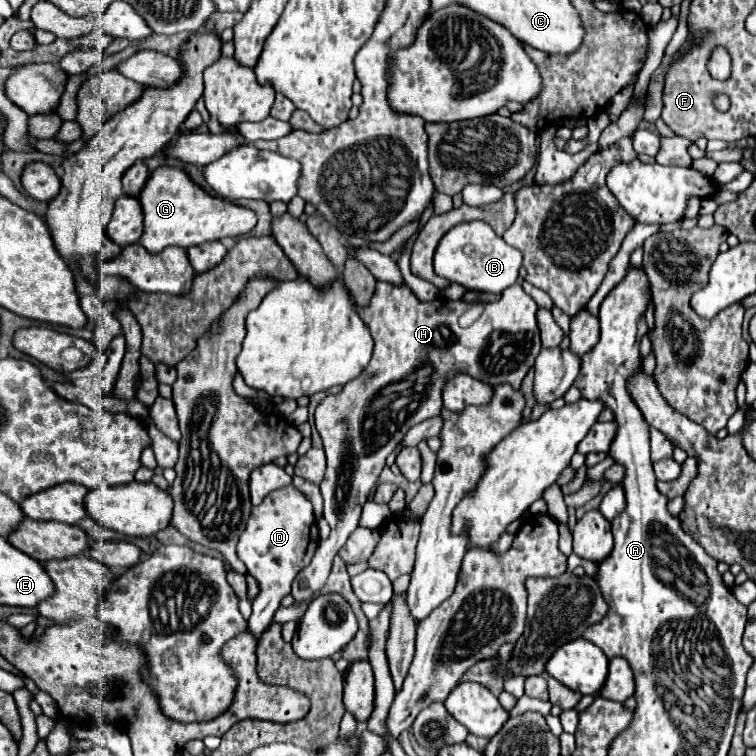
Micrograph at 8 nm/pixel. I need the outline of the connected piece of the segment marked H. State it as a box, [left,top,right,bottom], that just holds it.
[291,280,541,604]

